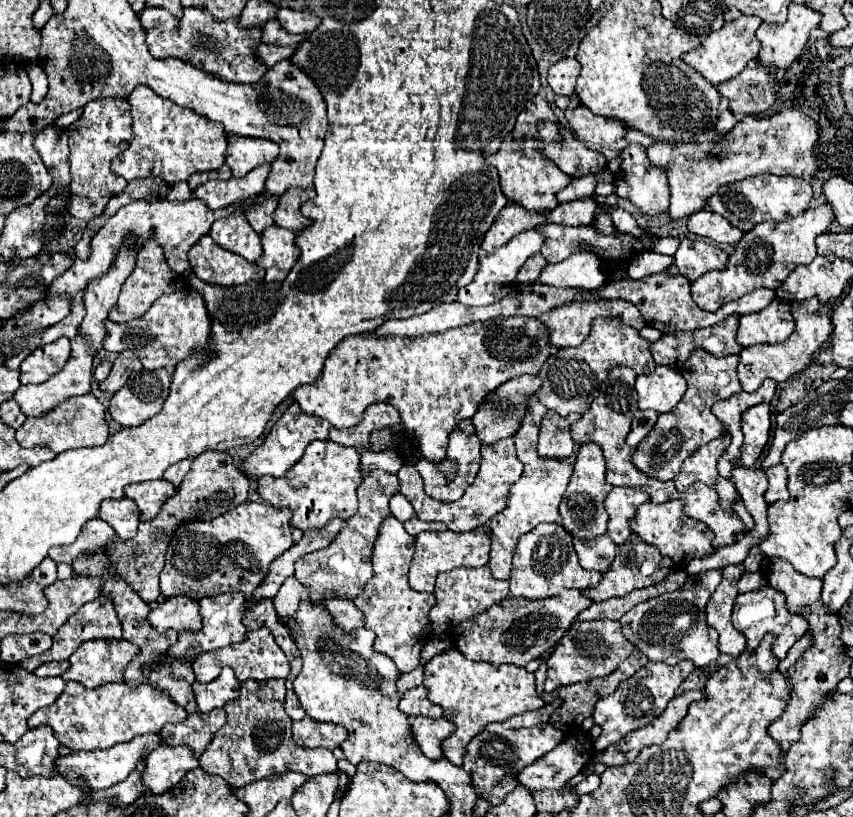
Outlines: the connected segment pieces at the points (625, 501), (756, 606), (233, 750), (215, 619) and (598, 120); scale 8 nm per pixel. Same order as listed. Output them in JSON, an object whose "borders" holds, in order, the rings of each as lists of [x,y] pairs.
{"borders":[[[[616,486],[606,496],[606,512],[610,516],[608,520],[608,536],[614,540],[614,544],[624,544],[632,536],[630,520],[636,516],[636,510],[640,504],[648,502],[648,494],[640,488],[626,488]]],[[[764,580],[764,586],[760,586],[760,590],[744,592],[744,594],[736,596],[736,606],[732,610],[732,622],[734,622],[734,628],[748,638],[748,646],[746,646],[748,652],[758,646],[758,642],[764,638],[764,634],[774,634],[776,636],[774,654],[776,654],[778,660],[784,660],[786,652],[790,650],[790,646],[798,638],[802,638],[802,634],[808,630],[808,620],[804,616],[792,614],[786,608],[784,594],[772,590],[772,586],[768,586],[766,580]]],[[[280,678],[266,680],[266,682],[256,682],[256,680],[242,682],[240,698],[224,706],[228,716],[226,724],[214,734],[208,748],[198,758],[200,768],[204,768],[208,774],[222,776],[234,788],[288,770],[302,772],[306,776],[336,772],[338,770],[336,758],[330,750],[324,748],[310,750],[294,744],[290,734],[292,720],[284,712],[284,694],[286,688],[284,688],[284,680]]],[[[226,592],[220,596],[212,596],[212,598],[202,598],[200,600],[200,616],[202,616],[202,628],[200,630],[182,630],[176,644],[172,644],[164,656],[168,658],[186,658],[186,660],[196,660],[196,656],[200,656],[204,650],[216,650],[216,648],[224,648],[228,644],[240,642],[246,638],[248,628],[242,624],[242,616],[244,610],[248,610],[248,598],[244,598],[244,594],[240,592]]],[[[580,106],[576,110],[568,110],[564,114],[568,120],[568,126],[576,132],[578,140],[582,140],[582,142],[612,144],[612,142],[620,140],[626,132],[626,126],[622,122],[596,116],[586,106]]]]}

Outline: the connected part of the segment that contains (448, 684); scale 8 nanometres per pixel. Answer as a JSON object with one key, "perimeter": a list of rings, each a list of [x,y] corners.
{"perimeter":[[[448,650],[428,660],[424,666],[422,684],[428,690],[428,698],[442,706],[444,718],[456,724],[452,736],[442,742],[444,756],[456,766],[462,766],[462,756],[468,742],[476,734],[480,734],[490,722],[500,722],[522,712],[540,710],[544,706],[544,700],[536,694],[534,688],[534,674],[512,664],[472,662],[464,658],[458,650]]]}

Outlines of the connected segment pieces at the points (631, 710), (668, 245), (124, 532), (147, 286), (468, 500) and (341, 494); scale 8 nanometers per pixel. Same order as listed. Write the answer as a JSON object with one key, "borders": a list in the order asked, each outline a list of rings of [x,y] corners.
{"borders":[[[[682,660],[674,666],[668,666],[664,662],[648,662],[644,668],[640,668],[632,678],[620,682],[616,692],[612,692],[606,698],[600,698],[594,708],[594,724],[600,726],[602,734],[594,738],[596,752],[606,750],[610,744],[616,744],[626,732],[638,730],[642,726],[648,726],[652,720],[656,720],[668,702],[676,696],[676,690],[680,682],[694,670],[694,664],[688,660]]],[[[660,238],[656,244],[654,244],[654,252],[660,252],[660,254],[674,254],[678,250],[678,244],[680,240],[676,238]]],[[[130,498],[122,500],[106,500],[100,506],[100,518],[108,522],[122,540],[128,540],[136,534],[140,524],[138,506],[130,502]]],[[[154,240],[144,242],[144,248],[138,252],[138,258],[136,258],[136,268],[130,274],[130,278],[122,284],[122,292],[120,292],[118,304],[112,308],[108,318],[112,322],[128,322],[132,318],[138,318],[152,306],[152,302],[156,298],[160,298],[162,294],[170,294],[174,290],[176,290],[176,274],[166,266],[162,248]]],[[[504,438],[496,444],[482,446],[482,462],[480,462],[478,476],[472,482],[472,486],[468,486],[464,496],[456,502],[436,502],[428,494],[424,494],[424,484],[414,464],[404,464],[396,476],[400,478],[400,494],[408,498],[408,502],[414,506],[416,516],[420,520],[426,520],[426,522],[438,520],[438,522],[444,522],[448,530],[452,532],[470,532],[476,526],[486,524],[492,516],[496,516],[504,508],[508,488],[522,476],[522,462],[516,458],[516,448],[512,438]]],[[[314,440],[286,476],[262,476],[258,480],[258,492],[268,504],[292,510],[292,528],[308,530],[324,528],[334,516],[342,520],[352,518],[352,514],[358,510],[356,488],[360,482],[360,456],[354,448],[340,446],[332,440]]]]}

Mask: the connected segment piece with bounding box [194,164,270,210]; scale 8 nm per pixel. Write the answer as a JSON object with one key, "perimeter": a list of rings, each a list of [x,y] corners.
{"perimeter":[[[270,164],[258,166],[256,170],[248,172],[244,178],[230,178],[230,180],[212,180],[206,184],[200,184],[194,190],[194,196],[204,200],[206,206],[210,210],[218,210],[230,204],[236,204],[248,196],[260,194],[260,190],[264,188],[264,182],[268,178],[270,172]]]}

